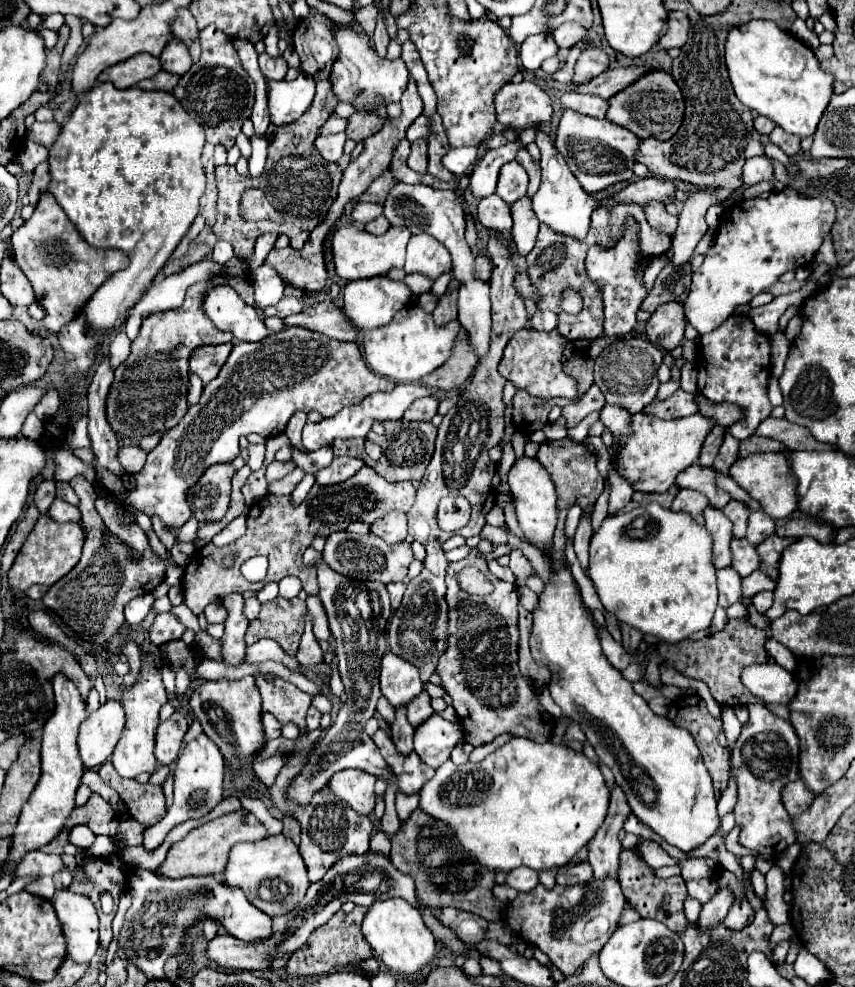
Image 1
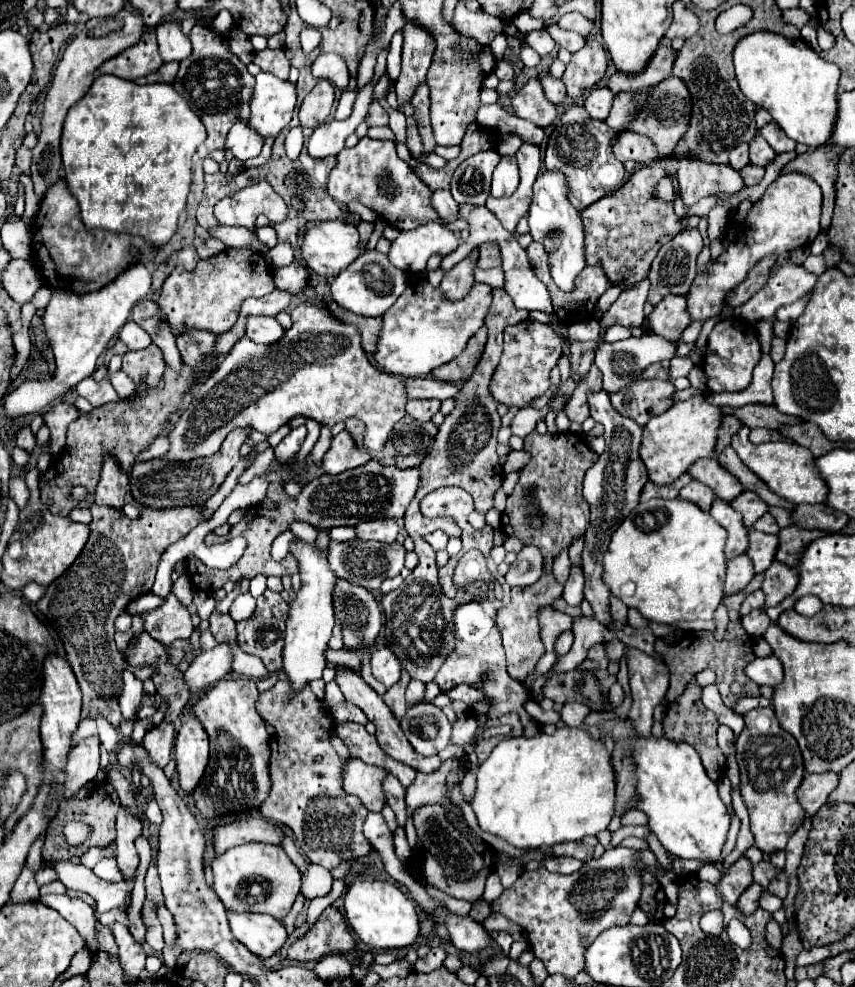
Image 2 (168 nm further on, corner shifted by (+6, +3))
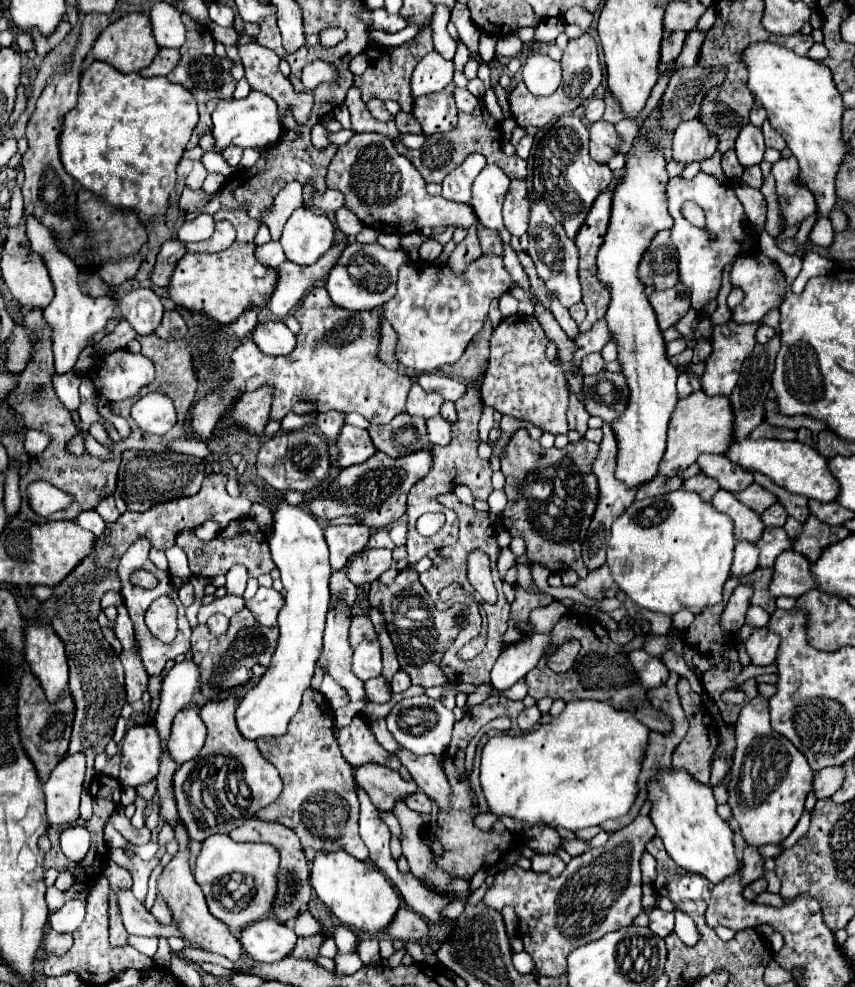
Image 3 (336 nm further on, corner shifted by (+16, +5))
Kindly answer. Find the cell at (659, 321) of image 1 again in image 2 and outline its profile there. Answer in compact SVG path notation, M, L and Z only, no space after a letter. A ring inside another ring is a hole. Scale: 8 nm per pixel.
M668 295L654 307L648 321L650 329L656 335L664 339L680 339L682 331L690 325L690 315L686 311L686 297Z

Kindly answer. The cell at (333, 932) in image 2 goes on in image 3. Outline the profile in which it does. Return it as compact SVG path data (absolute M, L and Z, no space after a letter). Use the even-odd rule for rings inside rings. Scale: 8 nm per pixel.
M316 933L316 935L310 935L310 937L298 937L296 947L292 949L290 957L296 957L296 959L312 959L312 957L318 955L318 949L320 949L322 941L324 941L322 933Z

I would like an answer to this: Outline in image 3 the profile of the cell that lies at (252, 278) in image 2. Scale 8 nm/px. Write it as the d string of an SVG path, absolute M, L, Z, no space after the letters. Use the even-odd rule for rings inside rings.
M246 209L218 211L213 218L215 222L232 221L232 225L238 229L236 241L232 243L232 247L214 255L198 255L198 253L184 255L174 269L166 291L178 307L192 313L200 313L220 325L226 325L230 321L236 321L250 301L252 305L264 307L266 299L272 295L278 275L274 267L266 267L254 257L254 235L260 223L250 219Z

